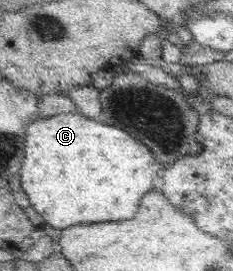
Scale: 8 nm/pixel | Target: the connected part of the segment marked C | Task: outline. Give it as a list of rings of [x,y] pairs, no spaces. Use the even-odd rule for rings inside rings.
[[[61,113],[53,118],[35,120],[27,126],[25,136],[25,160],[19,170],[21,188],[29,196],[31,206],[43,216],[44,223],[53,228],[69,228],[85,222],[113,222],[127,220],[137,214],[139,200],[147,190],[159,186],[153,180],[159,170],[165,168],[151,156],[147,146],[131,138],[127,132],[107,124],[99,124],[81,113]]]

